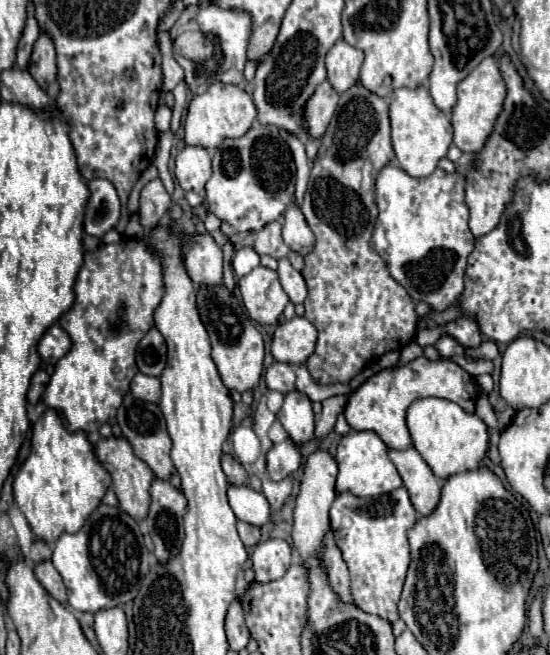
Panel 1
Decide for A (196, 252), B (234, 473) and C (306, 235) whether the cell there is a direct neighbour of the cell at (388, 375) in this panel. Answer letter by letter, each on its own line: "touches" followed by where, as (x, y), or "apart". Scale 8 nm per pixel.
A: apart
B: apart
C: apart

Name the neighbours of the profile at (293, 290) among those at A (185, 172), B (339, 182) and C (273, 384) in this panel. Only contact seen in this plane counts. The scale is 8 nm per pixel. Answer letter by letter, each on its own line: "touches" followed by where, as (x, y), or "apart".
A: apart
B: touches (305, 284)
C: apart

